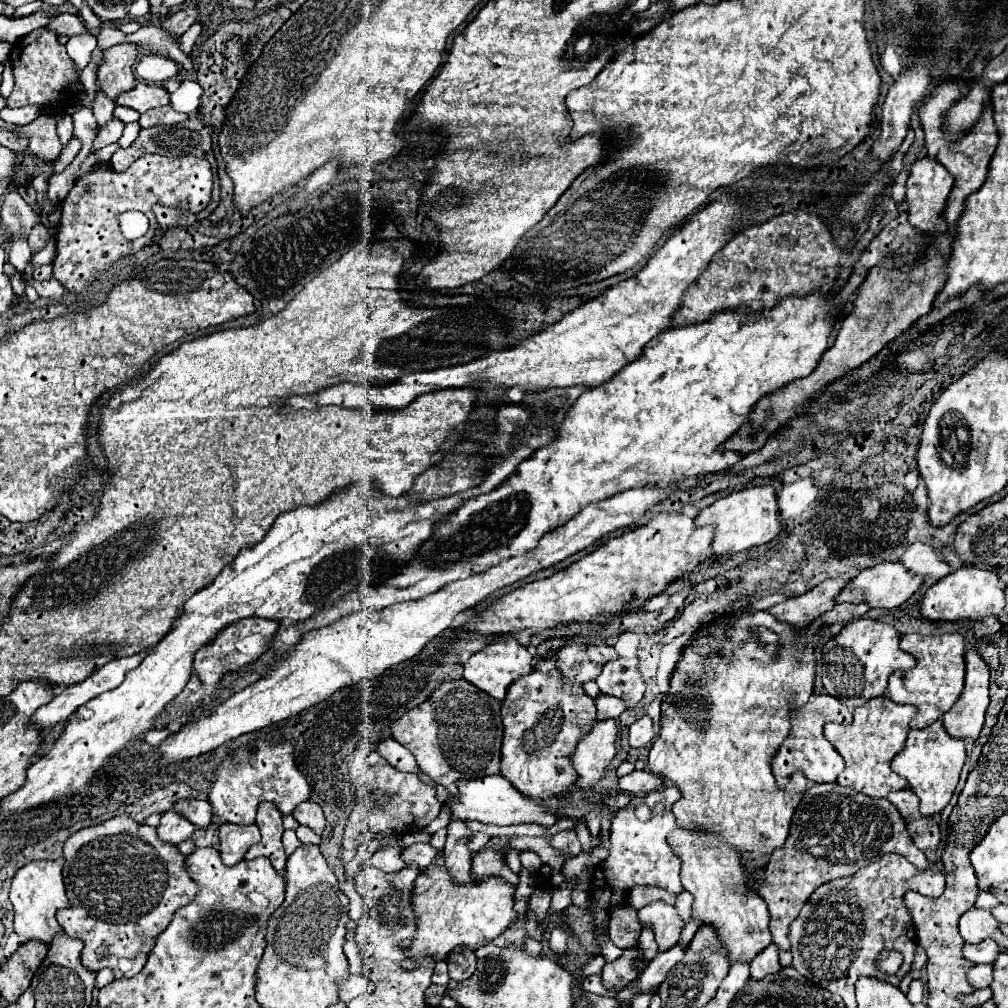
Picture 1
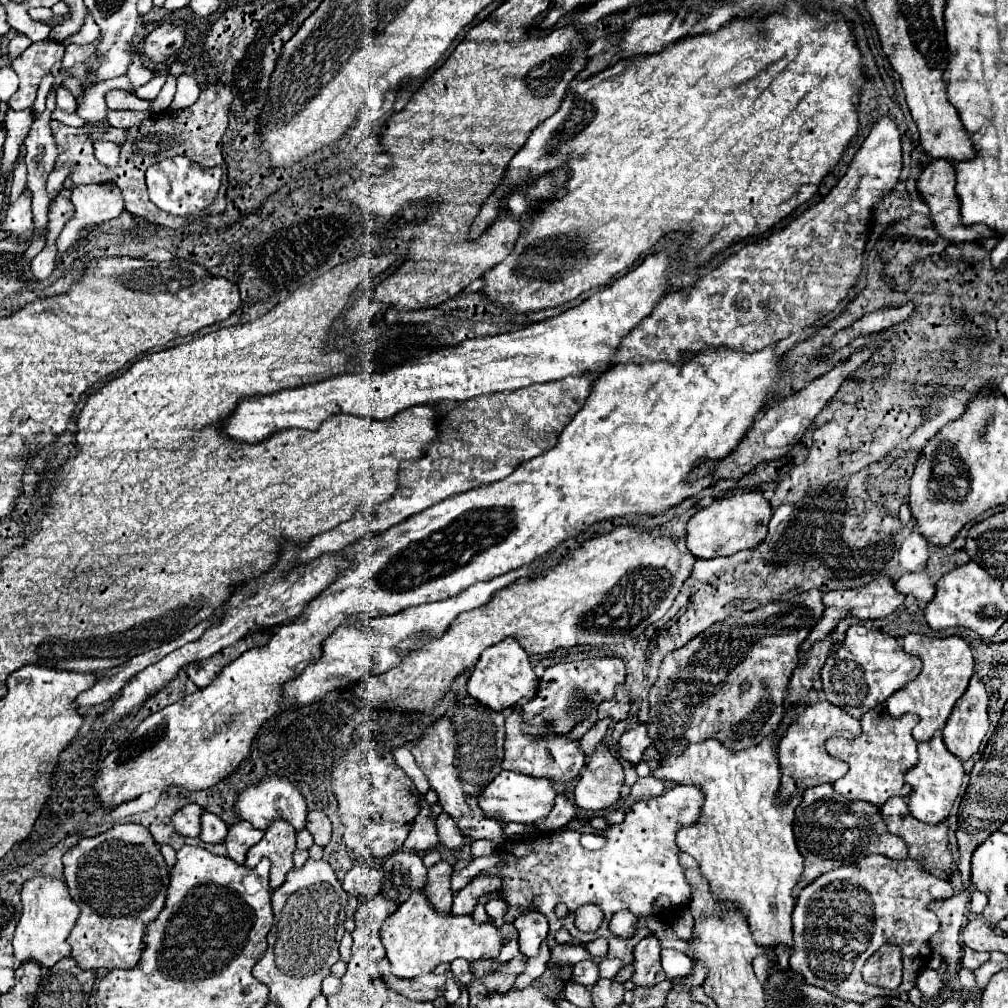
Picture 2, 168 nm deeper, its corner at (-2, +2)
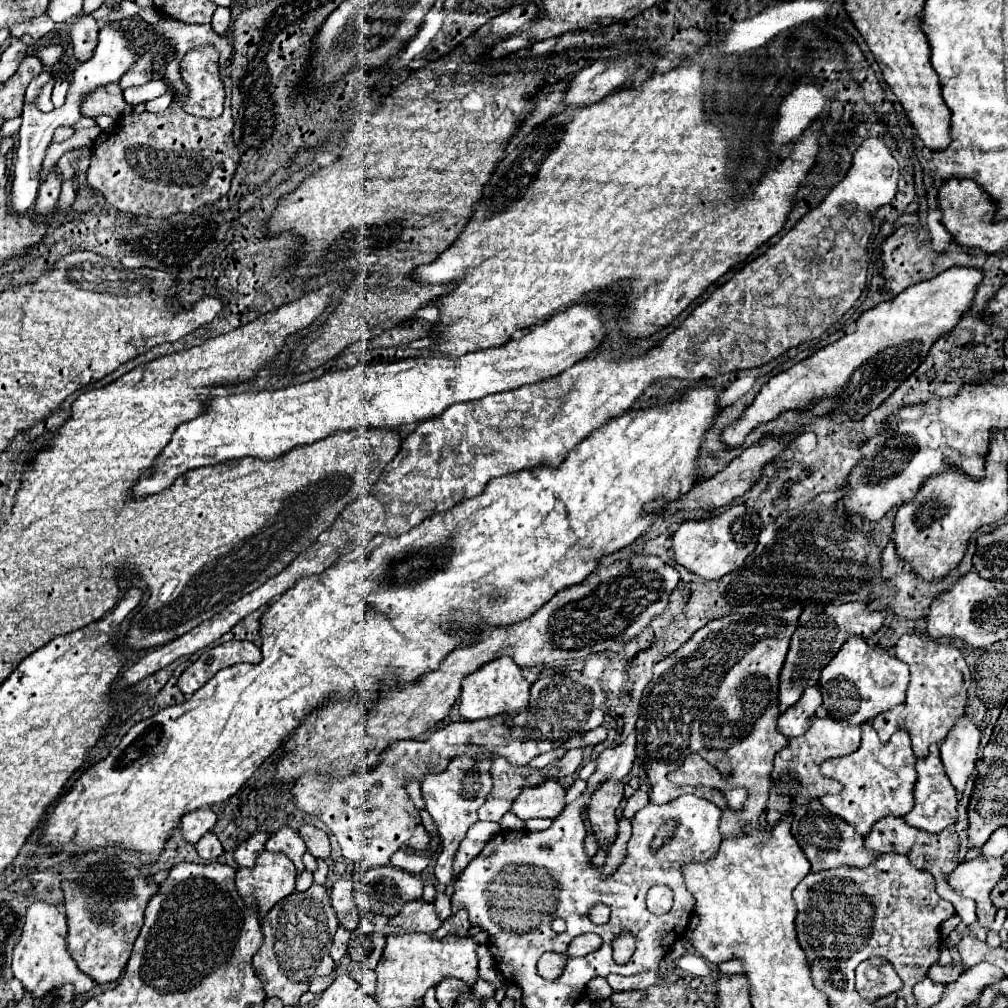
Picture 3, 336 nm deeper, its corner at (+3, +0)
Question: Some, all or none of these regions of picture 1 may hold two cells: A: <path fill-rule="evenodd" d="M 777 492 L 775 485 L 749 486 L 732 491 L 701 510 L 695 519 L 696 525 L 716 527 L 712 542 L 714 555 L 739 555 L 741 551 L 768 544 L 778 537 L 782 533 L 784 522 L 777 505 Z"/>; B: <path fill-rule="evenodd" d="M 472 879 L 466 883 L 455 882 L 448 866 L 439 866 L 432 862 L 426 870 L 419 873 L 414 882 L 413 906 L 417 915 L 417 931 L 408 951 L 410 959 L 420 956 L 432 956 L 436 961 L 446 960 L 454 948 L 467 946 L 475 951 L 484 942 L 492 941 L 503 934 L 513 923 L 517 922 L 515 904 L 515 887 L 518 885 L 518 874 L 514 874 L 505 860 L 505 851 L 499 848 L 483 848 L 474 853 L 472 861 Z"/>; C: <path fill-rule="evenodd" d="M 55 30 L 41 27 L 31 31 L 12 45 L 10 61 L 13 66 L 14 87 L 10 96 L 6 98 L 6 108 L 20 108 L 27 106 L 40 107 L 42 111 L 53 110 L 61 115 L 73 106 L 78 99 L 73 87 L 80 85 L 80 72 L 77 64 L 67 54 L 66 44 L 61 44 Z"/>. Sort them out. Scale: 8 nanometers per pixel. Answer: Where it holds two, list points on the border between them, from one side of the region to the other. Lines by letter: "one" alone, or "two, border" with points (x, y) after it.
A: one
B: two, border (473, 878), (482, 878), (488, 874), (500, 874), (514, 887)
C: one

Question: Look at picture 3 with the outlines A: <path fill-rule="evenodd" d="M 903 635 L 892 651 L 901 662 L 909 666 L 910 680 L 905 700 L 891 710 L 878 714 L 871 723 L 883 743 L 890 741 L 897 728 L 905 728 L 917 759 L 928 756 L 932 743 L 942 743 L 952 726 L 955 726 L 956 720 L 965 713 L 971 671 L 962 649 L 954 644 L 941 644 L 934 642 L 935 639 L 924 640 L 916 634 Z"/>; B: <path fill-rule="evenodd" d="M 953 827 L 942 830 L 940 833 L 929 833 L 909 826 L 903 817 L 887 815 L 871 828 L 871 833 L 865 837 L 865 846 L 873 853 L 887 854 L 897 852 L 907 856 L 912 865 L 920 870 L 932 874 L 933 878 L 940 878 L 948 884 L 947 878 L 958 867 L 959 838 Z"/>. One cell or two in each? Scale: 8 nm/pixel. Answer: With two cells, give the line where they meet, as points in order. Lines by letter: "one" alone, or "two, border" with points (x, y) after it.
A: one
B: one

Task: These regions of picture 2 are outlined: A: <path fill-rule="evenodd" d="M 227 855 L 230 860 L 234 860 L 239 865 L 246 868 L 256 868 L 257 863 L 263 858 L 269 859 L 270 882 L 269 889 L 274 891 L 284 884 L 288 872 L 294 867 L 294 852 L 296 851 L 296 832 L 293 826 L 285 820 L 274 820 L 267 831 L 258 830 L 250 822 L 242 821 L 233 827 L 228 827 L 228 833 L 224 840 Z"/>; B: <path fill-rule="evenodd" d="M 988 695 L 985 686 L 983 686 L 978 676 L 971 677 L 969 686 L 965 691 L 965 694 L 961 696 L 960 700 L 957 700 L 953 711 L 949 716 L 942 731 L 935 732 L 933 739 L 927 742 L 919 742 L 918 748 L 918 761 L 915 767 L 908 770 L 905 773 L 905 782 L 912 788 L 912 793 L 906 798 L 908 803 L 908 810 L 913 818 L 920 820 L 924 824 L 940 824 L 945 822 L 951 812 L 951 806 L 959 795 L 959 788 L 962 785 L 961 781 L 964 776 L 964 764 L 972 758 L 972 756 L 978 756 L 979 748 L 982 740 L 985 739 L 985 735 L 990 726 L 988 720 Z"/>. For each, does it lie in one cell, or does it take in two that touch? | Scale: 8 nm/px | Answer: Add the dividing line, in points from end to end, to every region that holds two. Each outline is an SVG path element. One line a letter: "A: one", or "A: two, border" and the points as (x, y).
A: two, border (264, 831), (262, 838), (247, 851), (244, 864)
B: two, border (942, 731), (942, 742), (963, 764)

